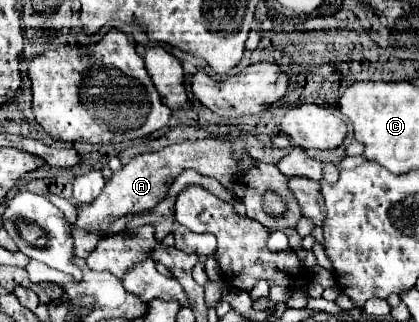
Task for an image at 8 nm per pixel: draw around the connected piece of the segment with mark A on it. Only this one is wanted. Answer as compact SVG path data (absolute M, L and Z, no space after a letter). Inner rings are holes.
M198 139L198 141L182 141L182 143L176 143L176 145L168 145L160 151L156 151L156 153L136 155L128 165L124 165L118 173L112 175L112 181L106 183L104 191L100 193L100 197L94 203L76 207L78 209L78 219L72 227L82 227L86 231L100 231L100 229L106 229L110 223L114 223L116 219L120 219L124 215L138 215L138 213L152 211L162 199L166 199L170 185L186 169L192 169L196 173L204 175L204 177L218 179L222 183L222 187L228 189L234 197L238 197L238 201L246 207L248 217L260 221L270 231L296 229L298 221L302 219L300 205L298 205L298 201L294 199L294 195L290 193L290 189L286 185L288 179L278 171L276 165L266 165L266 163L254 161L246 153L244 139L230 139L230 141ZM268 187L274 193L278 193L286 199L288 213L282 219L272 219L262 211L262 197L268 191Z

